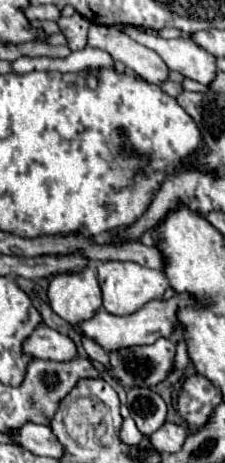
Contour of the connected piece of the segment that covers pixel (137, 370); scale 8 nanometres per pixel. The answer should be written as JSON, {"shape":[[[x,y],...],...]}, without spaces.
{"shape":[[[158,338],[152,346],[132,346],[132,348],[124,348],[124,350],[116,350],[110,352],[110,364],[104,366],[92,358],[88,358],[92,362],[92,366],[100,372],[110,376],[112,380],[116,380],[124,390],[130,390],[132,386],[148,386],[154,388],[160,382],[164,382],[172,372],[174,372],[174,356],[176,356],[176,344],[174,340],[168,338]]]}

